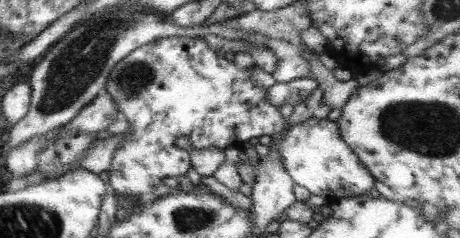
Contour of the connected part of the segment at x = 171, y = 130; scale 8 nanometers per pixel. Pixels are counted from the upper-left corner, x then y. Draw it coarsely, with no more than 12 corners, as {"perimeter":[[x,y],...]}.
{"perimeter":[[162,38],[110,70],[108,189],[147,197],[191,149],[284,126],[248,69]]}

